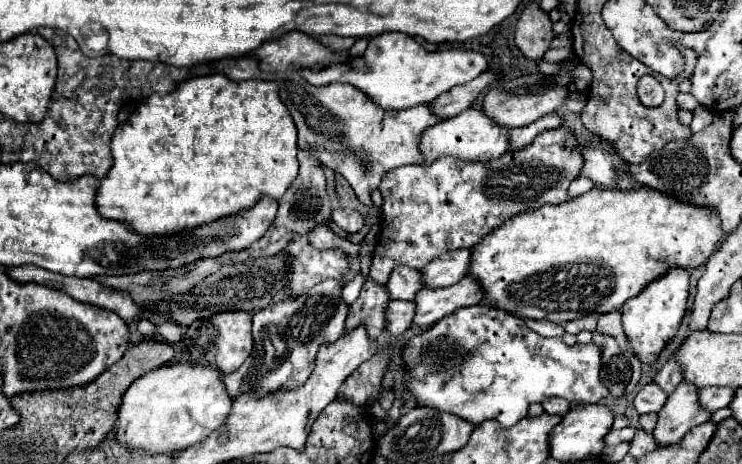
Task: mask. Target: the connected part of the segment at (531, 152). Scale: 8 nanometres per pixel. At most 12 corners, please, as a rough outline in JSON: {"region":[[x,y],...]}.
{"region":[[574,131],[394,169],[370,277],[568,201]]}

